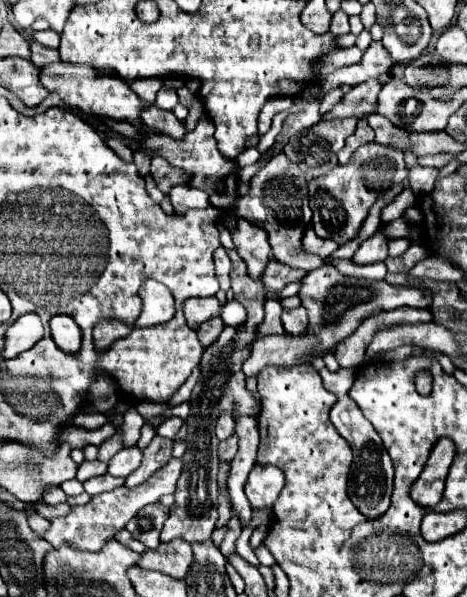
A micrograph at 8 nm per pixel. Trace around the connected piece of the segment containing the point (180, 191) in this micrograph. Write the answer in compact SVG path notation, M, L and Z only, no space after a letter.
M174 186L168 196L176 214L184 214L186 210L192 210L192 208L206 208L210 204L206 192L190 186Z

